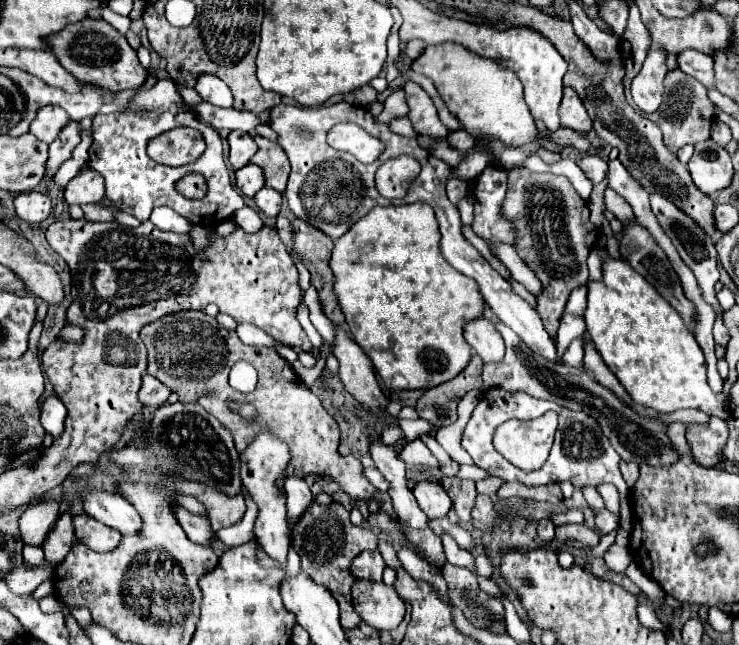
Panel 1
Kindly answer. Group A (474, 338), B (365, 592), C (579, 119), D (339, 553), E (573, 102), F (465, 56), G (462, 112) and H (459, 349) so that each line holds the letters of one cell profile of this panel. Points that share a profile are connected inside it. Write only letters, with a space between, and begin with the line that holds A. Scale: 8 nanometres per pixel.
A
B
C E
D
F G
H

